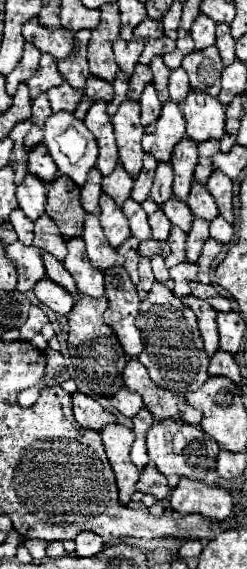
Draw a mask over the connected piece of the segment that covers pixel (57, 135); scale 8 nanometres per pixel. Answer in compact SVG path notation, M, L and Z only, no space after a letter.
M53 113L47 121L45 121L45 139L43 143L47 145L47 151L49 155L53 157L57 169L59 169L59 175L67 175L71 177L79 187L85 185L85 179L87 179L87 173L89 169L95 165L97 161L97 139L93 139L93 133L85 127L83 121L79 121L75 115L71 113Z

